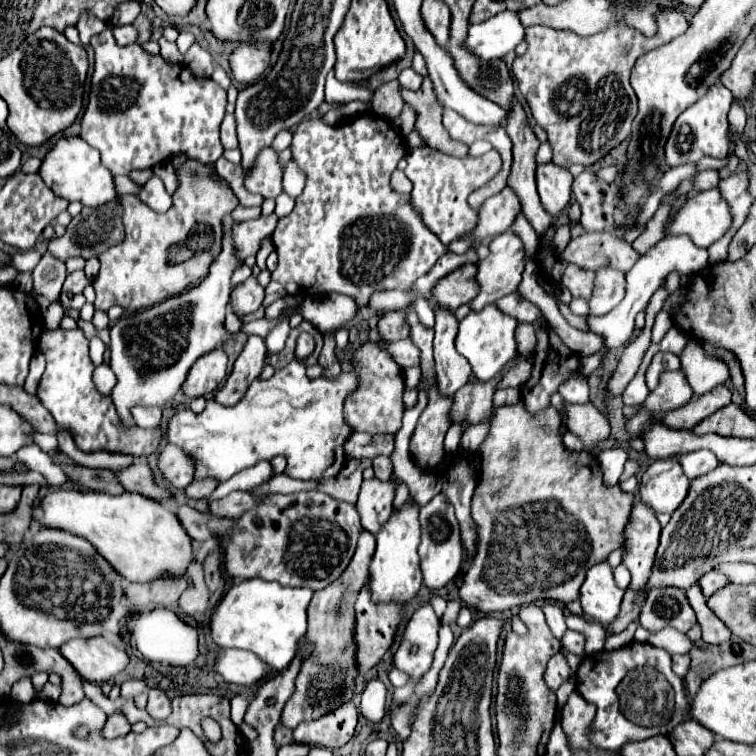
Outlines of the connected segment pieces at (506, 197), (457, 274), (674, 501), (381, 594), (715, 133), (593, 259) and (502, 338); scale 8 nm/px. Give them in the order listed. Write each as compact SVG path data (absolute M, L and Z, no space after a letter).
M506 187L502 193L490 197L478 211L478 223L472 233L466 233L462 239L482 241L486 237L496 237L504 233L520 213L518 197Z
M466 263L442 277L432 289L436 305L456 311L460 305L470 303L480 289L480 285L476 285L476 269L478 265Z
M660 459L650 463L642 475L640 495L656 513L674 513L684 501L690 479L674 459Z
M410 503L402 509L394 511L392 517L386 521L382 531L376 535L376 551L372 563L368 567L368 581L366 587L372 595L374 603L410 603L422 587L422 571L420 571L420 557L416 553L420 543L420 523L418 523L418 505Z
M718 83L718 85L712 85L702 99L690 105L676 119L670 139L666 143L666 165L678 167L678 165L688 165L688 163L698 163L706 155L716 157L716 159L726 159L728 147L730 147L726 115L728 115L732 101L734 101L734 95L722 83Z
M602 231L584 233L572 239L566 247L566 261L594 273L600 265L616 265L616 269L626 273L638 261L638 253L614 233Z
M496 303L486 305L480 313L470 313L460 321L458 335L456 335L456 349L460 355L468 359L474 375L480 381L492 379L516 355L516 341L514 341L516 325L518 325L516 319L502 313L496 307Z

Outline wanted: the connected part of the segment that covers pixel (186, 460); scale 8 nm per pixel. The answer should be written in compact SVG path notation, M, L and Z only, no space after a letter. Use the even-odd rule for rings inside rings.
M176 445L162 447L158 467L176 489L186 489L194 481L196 465L192 465L192 457L188 457L188 453Z

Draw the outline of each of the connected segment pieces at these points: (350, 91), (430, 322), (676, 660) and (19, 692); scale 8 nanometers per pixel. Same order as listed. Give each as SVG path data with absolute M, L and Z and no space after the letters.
M334 71L328 73L326 77L326 95L324 95L328 105L342 105L350 101L370 101L372 99L372 91L360 83L340 82L334 77Z
M418 299L416 305L414 305L414 309L416 309L418 317L420 317L420 323L422 323L424 327L432 329L432 327L434 327L434 311L432 311L430 303L428 303L426 299Z
M672 655L672 671L678 677L684 677L690 667L690 657L688 655Z
M20 679L20 681L16 681L16 683L12 685L12 693L10 693L10 697L12 697L12 701L30 703L30 701L32 701L32 693L34 693L34 689L32 689L32 681L30 681L30 679Z

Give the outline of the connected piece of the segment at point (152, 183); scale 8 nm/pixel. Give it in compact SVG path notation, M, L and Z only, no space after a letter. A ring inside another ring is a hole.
M156 175L140 189L138 197L140 197L140 201L144 201L144 205L154 209L156 213L166 213L172 205L172 197L166 193L162 179Z

